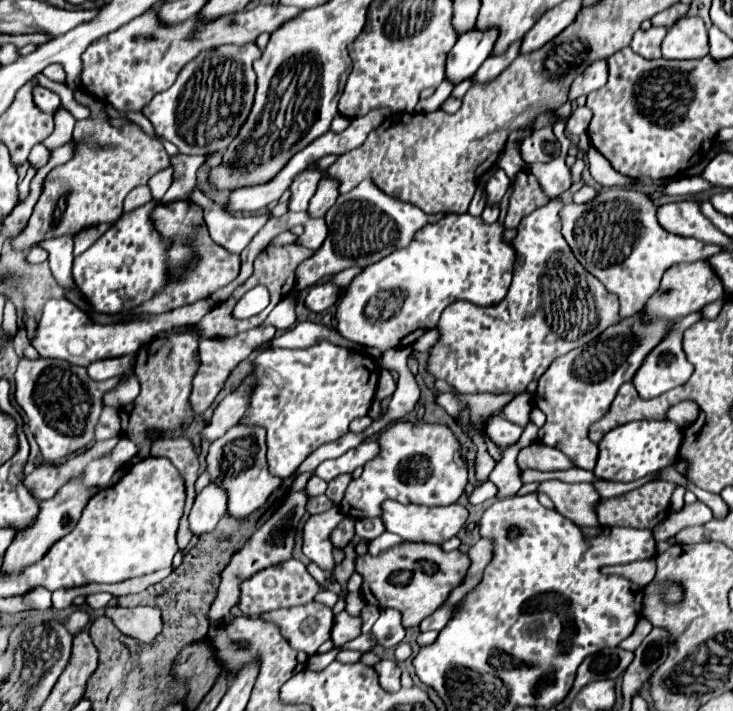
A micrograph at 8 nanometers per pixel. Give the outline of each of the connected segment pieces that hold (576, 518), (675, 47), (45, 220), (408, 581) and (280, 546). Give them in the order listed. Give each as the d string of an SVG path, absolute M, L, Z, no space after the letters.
M546 480L540 482L538 492L544 492L552 498L556 510L570 518L578 526L600 526L594 514L594 504L600 498L592 484L568 484L562 480Z
M684 16L662 40L662 56L668 60L690 60L708 54L708 32L700 16Z
M76 90L74 98L78 104L90 108L90 116L84 120L76 122L72 138L75 142L75 151L72 160L68 160L64 166L56 166L48 178L44 178L44 186L42 186L42 194L34 206L34 212L26 224L26 228L22 230L20 236L14 238L14 246L16 248L32 248L34 244L38 244L44 238L56 238L56 236L66 236L66 234L78 234L80 230L88 228L88 226L98 226L98 224L114 224L122 212L124 212L124 198L128 196L130 190L148 184L148 180L170 166L170 156L166 154L164 146L150 138L148 134L142 132L140 126L130 126L130 132L122 132L118 128L114 128L110 124L110 116L106 112L106 106L94 98L90 98L88 92L84 90Z
M414 542L394 546L378 556L358 556L356 572L364 578L362 596L368 604L378 604L378 608L394 608L402 614L404 628L418 626L424 616L438 610L448 598L450 590L458 586L468 570L468 554L460 550L442 552L436 544Z
M294 492L290 494L276 510L274 514L270 516L270 520L260 528L256 530L248 542L232 556L230 564L224 568L222 572L222 582L220 582L220 588L218 588L218 596L208 612L208 622L216 622L216 620L222 620L230 614L230 608L238 602L238 596L240 596L240 582L250 578L254 572L266 568L266 566L272 566L272 564L280 564L280 562L286 562L288 558L292 558L292 548L294 548L294 534L296 534L296 528L304 516L304 506L306 506L306 494L304 492Z

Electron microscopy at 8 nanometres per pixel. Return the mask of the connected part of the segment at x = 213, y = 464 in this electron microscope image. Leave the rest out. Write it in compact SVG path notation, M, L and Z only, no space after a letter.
M234 426L222 438L210 444L210 452L206 456L206 472L210 474L210 482L216 486L224 486L228 494L228 514L232 518L248 518L256 512L268 496L280 488L282 480L268 474L266 464L266 430L260 426Z

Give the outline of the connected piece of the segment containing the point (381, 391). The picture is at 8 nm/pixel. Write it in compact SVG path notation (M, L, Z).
M382 370L380 380L378 380L378 388L376 388L376 400L384 400L388 396L392 396L396 390L396 382L392 378L392 374L388 370Z

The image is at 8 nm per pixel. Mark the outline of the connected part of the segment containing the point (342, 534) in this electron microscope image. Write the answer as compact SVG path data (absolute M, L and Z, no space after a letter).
M344 518L330 534L330 542L336 546L336 548L344 548L354 536L354 518Z

